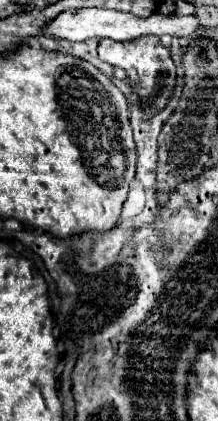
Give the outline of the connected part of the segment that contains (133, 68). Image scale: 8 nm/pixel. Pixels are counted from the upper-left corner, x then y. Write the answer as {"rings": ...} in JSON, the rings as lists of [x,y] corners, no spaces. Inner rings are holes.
{"rings":[[[140,37],[136,41],[126,41],[126,43],[102,39],[98,45],[98,57],[102,61],[106,61],[108,65],[122,67],[126,71],[126,75],[128,75],[130,83],[134,85],[134,91],[140,99],[140,105],[148,117],[152,117],[154,113],[162,111],[168,105],[172,91],[176,87],[178,71],[170,57],[170,51],[160,45],[158,37]]]}

